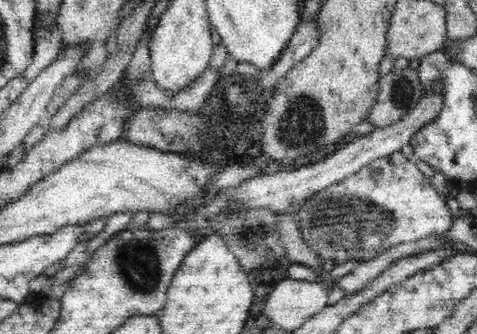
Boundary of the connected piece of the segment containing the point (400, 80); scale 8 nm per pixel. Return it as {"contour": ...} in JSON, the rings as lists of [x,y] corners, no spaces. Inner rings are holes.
{"contour":[[[410,67],[384,75],[378,80],[378,88],[378,99],[367,115],[374,128],[386,128],[404,120],[424,95],[418,71]]]}

